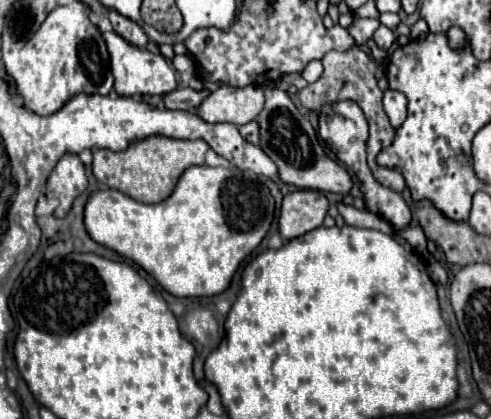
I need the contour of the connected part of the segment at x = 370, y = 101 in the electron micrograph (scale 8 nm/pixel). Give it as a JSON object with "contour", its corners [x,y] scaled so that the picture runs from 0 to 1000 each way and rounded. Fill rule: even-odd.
{"contour":[[[709,117],[709,126],[692,126],[692,122],[668,122],[660,136],[656,136],[656,155],[660,155],[660,174],[656,184],[644,193],[644,198],[631,198],[623,203],[607,227],[611,227],[611,246],[631,260],[631,265],[644,265],[652,270],[660,251],[680,251],[688,241],[721,241],[729,246],[729,255],[741,265],[745,274],[745,289],[749,289],[749,337],[745,337],[745,365],[749,365],[749,399],[762,418],[762,427],[770,437],[778,437],[782,446],[807,456],[807,461],[819,461],[827,451],[827,432],[815,413],[807,413],[802,403],[782,403],[774,394],[766,394],[766,365],[782,351],[782,346],[794,346],[798,341],[798,327],[802,327],[802,303],[794,298],[790,289],[790,274],[782,270],[782,255],[778,255],[778,217],[770,212],[770,198],[766,198],[766,184],[762,174],[754,169],[754,141],[749,131],[737,122],[737,117]]]}

